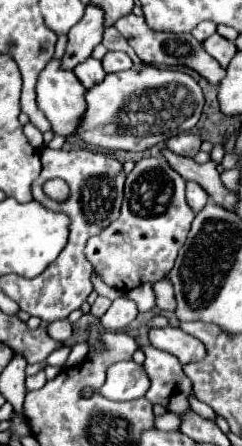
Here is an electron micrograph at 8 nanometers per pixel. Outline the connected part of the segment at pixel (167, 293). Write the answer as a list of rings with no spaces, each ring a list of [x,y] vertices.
[[[161,279],[153,283],[153,293],[155,293],[155,305],[159,311],[175,311],[173,285],[169,279]]]

